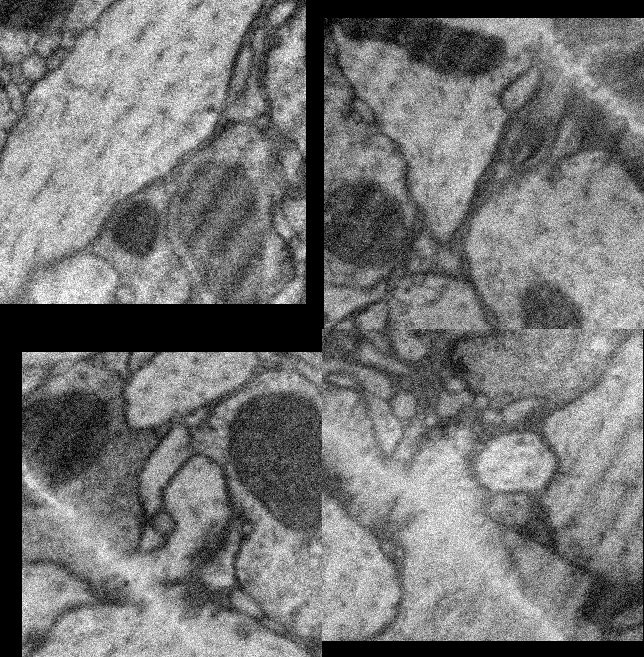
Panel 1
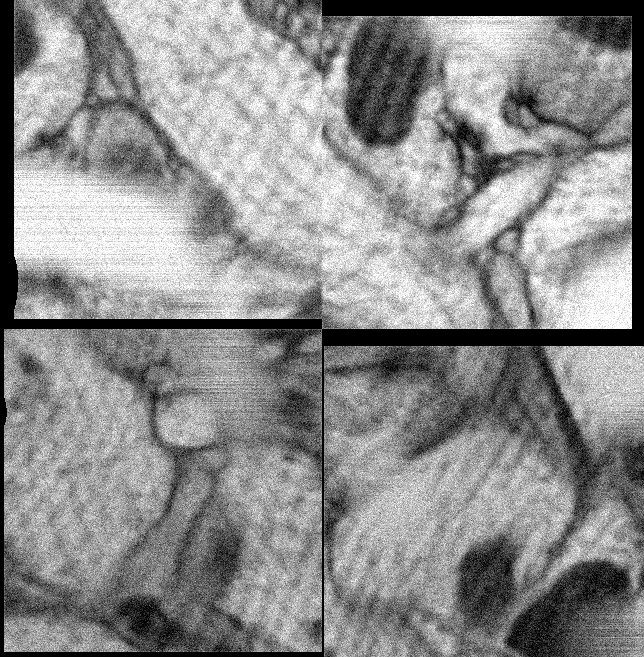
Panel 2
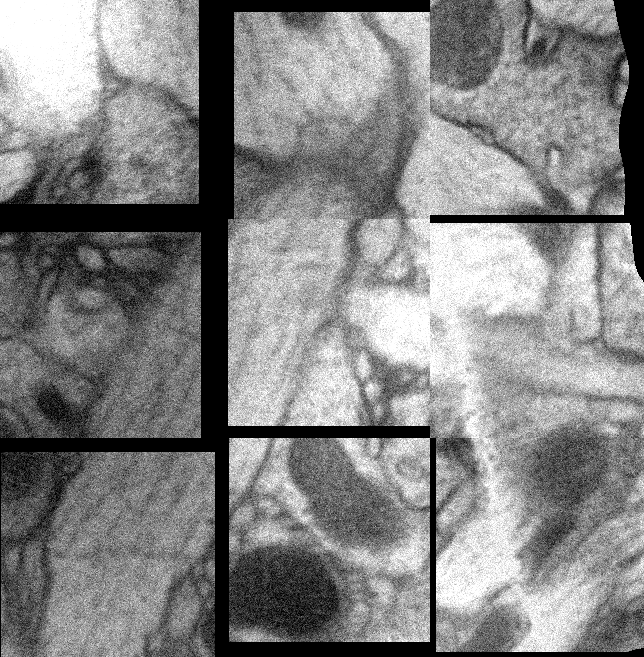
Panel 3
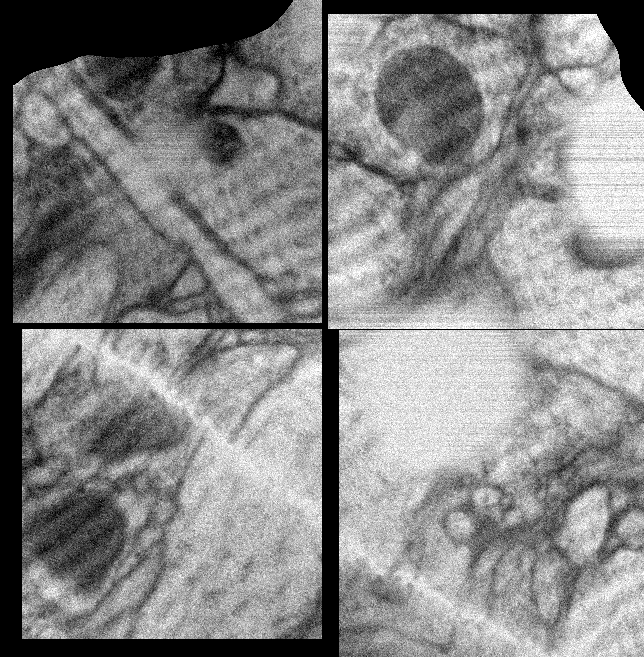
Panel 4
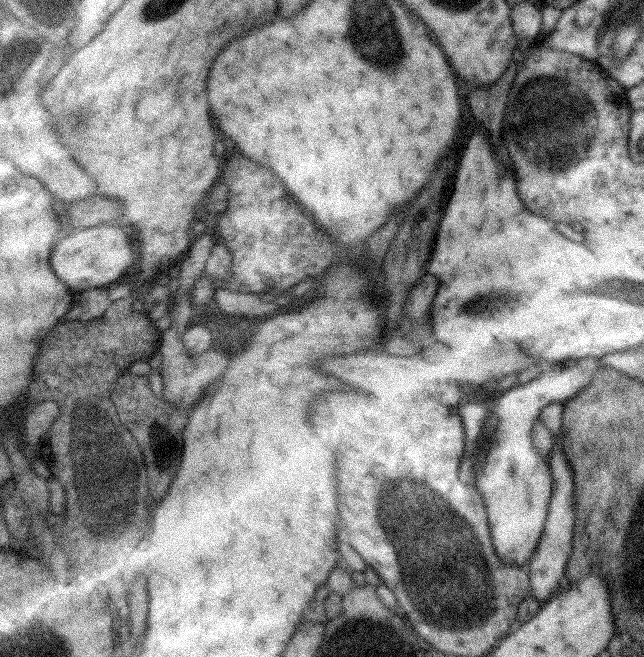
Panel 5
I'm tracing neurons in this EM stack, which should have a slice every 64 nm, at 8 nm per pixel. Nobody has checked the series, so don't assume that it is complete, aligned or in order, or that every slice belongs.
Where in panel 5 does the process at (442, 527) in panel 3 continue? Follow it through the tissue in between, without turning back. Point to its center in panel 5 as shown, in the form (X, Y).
(546, 570)

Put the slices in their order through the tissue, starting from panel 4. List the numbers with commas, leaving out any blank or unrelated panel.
4, 3, 2, 5, 1

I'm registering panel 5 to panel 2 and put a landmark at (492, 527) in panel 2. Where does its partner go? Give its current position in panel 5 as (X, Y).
(379, 76)

